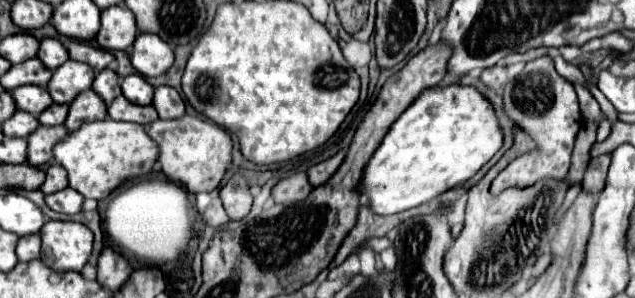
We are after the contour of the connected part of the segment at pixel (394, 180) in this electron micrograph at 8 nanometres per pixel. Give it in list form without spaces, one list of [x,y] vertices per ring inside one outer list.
[[[435,86],[423,90],[423,94],[417,96],[415,102],[389,128],[385,140],[381,142],[363,172],[359,192],[369,196],[369,206],[375,214],[389,216],[403,210],[411,210],[473,178],[481,170],[481,166],[485,166],[497,154],[501,146],[503,130],[497,122],[495,110],[475,86]]]

